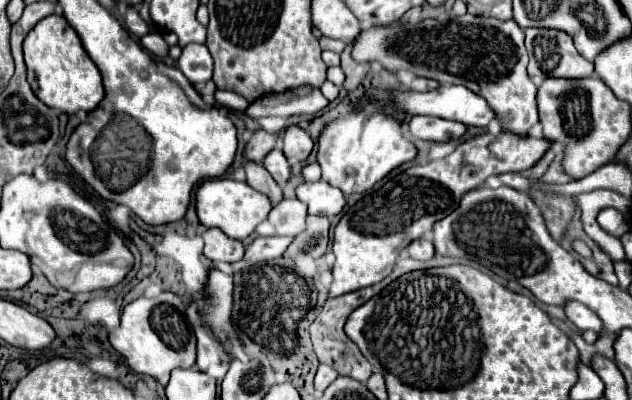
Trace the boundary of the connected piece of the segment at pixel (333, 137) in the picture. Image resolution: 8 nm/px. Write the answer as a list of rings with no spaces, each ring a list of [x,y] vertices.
[[[349,114],[347,118],[329,124],[319,138],[317,162],[323,170],[323,180],[339,188],[345,196],[353,192],[367,192],[385,178],[393,168],[411,162],[417,148],[403,138],[401,122],[387,114]]]

